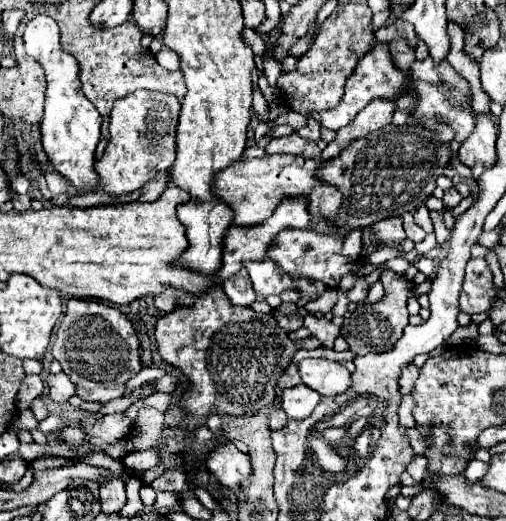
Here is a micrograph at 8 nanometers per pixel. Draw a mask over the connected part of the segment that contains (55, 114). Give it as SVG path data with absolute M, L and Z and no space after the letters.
M36 16L32 22L26 24L24 32L26 52L36 58L42 68L46 70L46 102L44 102L44 116L42 116L42 144L44 152L48 154L52 166L76 188L92 188L98 184L98 176L94 172L94 150L100 140L100 124L102 116L94 108L94 104L84 96L80 90L80 66L76 58L62 50L58 24L50 22L48 16Z

